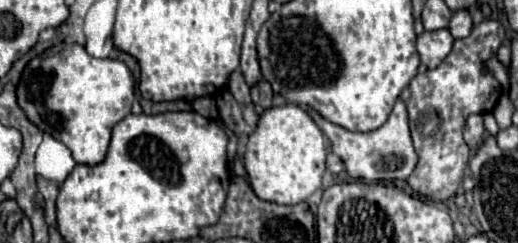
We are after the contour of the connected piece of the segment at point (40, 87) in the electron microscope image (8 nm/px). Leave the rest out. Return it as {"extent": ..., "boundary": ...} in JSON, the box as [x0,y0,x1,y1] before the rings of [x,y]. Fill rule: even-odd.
{"extent":[17,44,135,164],"boundary":[[[59,44],[35,56],[17,86],[19,106],[43,132],[61,140],[77,164],[99,164],[109,148],[111,128],[131,114],[135,78],[125,62],[97,60],[79,44]]]}

